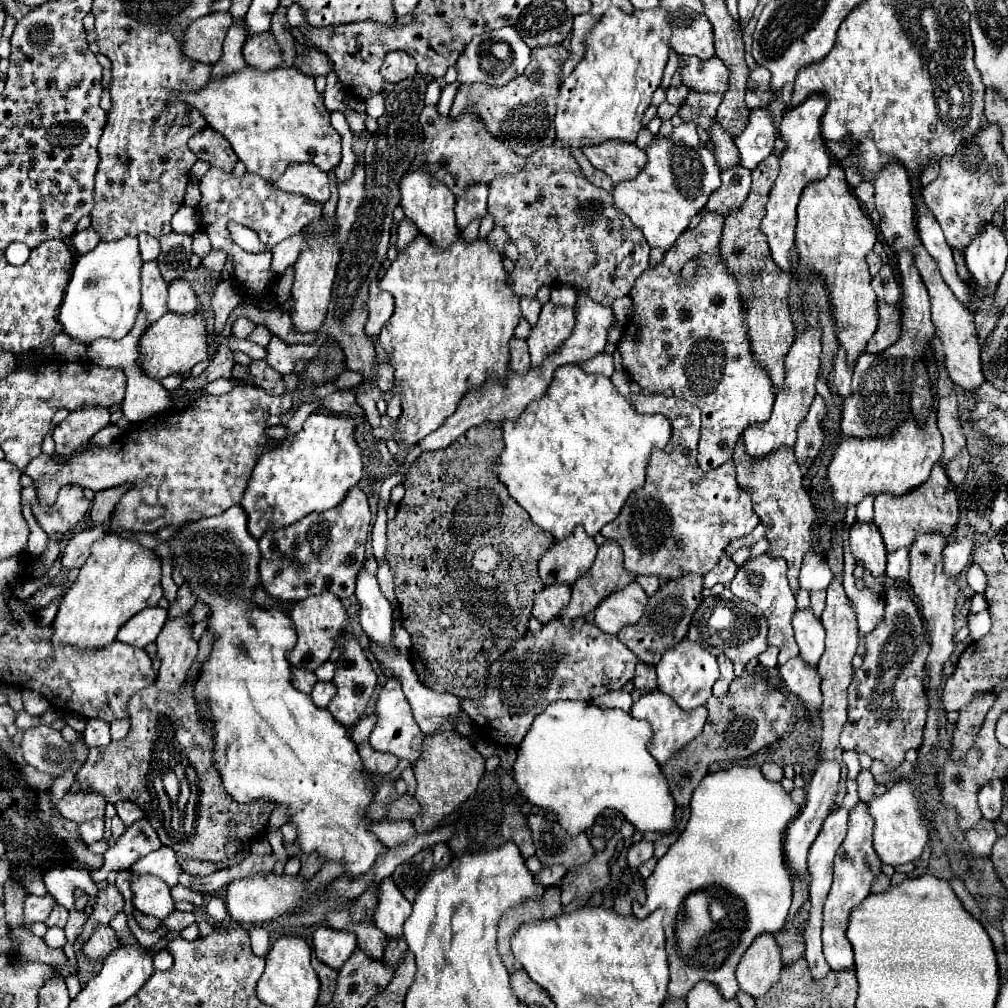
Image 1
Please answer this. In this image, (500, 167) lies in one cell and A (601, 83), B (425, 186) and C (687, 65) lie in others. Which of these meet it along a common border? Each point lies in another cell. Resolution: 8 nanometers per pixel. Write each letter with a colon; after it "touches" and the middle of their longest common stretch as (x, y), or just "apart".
A: apart
B: touches (439, 179)
C: apart

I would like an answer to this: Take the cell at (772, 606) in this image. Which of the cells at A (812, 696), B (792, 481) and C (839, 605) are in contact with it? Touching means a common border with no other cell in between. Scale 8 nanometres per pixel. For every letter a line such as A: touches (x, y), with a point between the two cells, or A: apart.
A: touches (787, 660)
B: touches (786, 569)
C: apart

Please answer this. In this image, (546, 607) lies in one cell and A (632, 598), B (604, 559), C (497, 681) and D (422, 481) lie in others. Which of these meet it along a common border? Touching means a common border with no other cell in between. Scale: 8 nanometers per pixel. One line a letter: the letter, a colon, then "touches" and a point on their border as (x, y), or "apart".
A: apart
B: touches (569, 600)
C: touches (551, 619)
D: touches (534, 599)

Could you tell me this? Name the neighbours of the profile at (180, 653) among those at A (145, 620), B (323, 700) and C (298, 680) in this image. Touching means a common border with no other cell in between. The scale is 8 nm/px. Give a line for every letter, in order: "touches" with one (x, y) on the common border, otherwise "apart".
A: touches (161, 630)
B: apart
C: apart

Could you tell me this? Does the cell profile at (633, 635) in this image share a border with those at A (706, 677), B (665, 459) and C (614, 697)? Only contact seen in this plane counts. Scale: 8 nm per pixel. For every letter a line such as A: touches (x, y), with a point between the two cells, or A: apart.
A: touches (667, 649)
B: touches (684, 575)
C: apart

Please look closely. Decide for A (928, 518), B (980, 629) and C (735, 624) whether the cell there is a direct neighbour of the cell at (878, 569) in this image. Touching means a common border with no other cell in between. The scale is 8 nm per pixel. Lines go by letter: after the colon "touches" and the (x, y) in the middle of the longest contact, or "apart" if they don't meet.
A: touches (881, 535)
B: apart
C: apart

